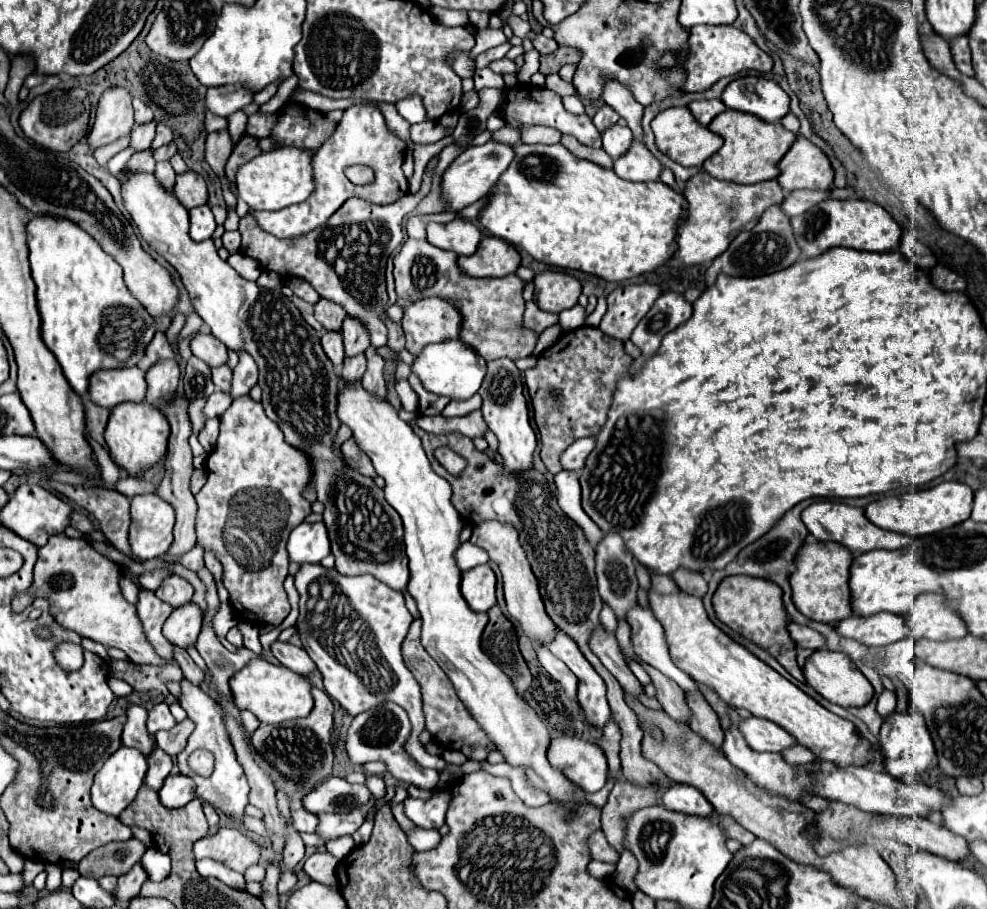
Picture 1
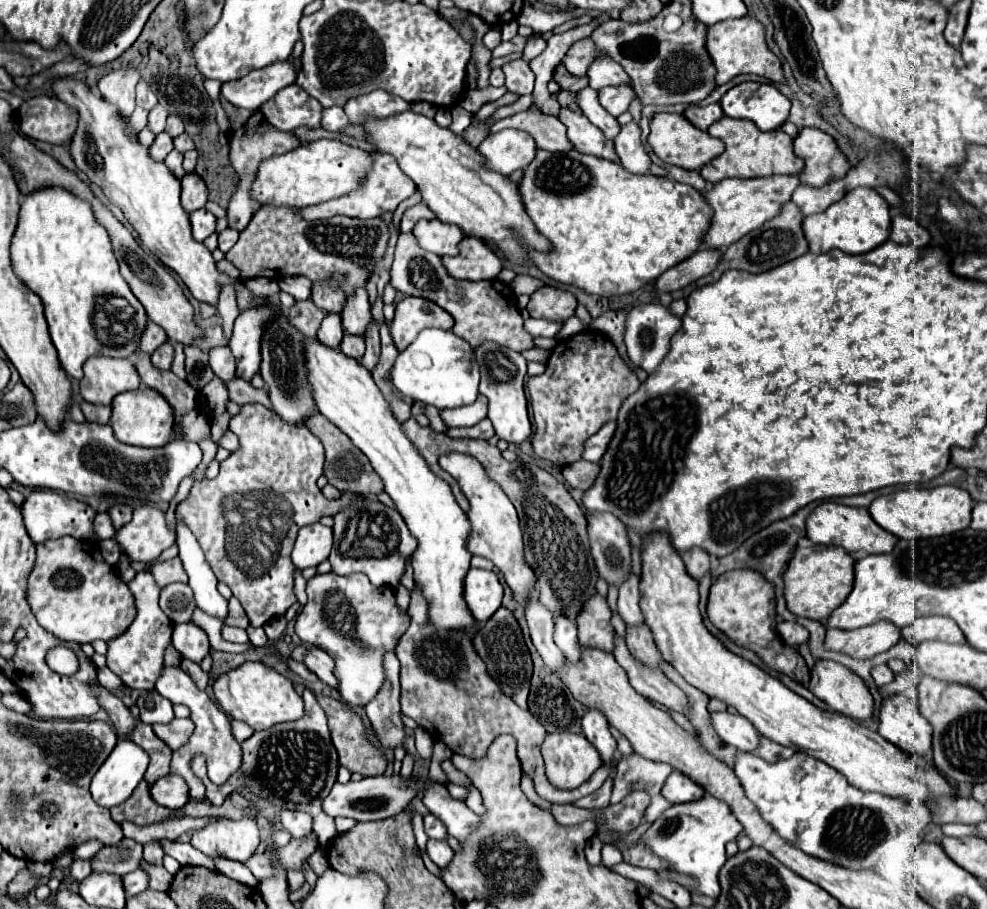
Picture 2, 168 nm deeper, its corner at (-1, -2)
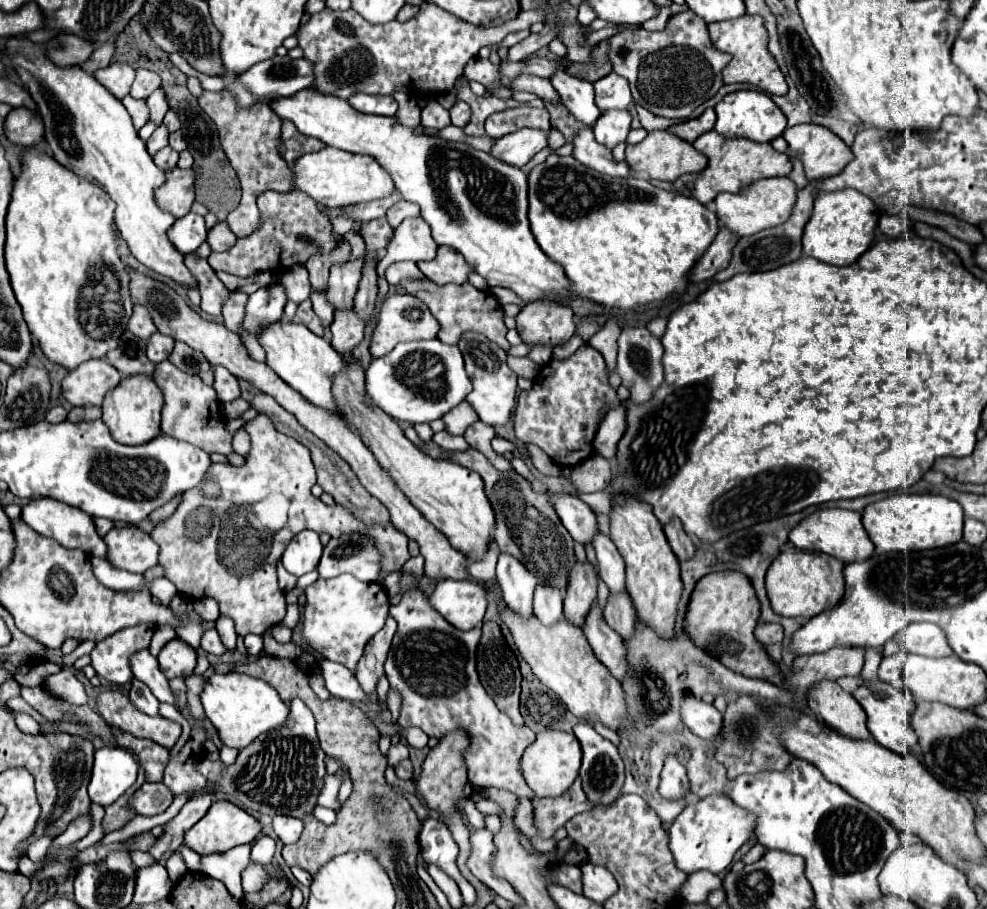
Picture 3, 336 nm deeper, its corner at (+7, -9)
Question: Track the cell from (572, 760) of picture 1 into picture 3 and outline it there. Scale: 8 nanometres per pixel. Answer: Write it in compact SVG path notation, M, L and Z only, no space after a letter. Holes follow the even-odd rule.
M557 729L541 731L521 757L521 775L525 777L525 783L533 789L535 797L563 795L575 781L579 767L581 767L581 749L577 737L573 733L565 733Z

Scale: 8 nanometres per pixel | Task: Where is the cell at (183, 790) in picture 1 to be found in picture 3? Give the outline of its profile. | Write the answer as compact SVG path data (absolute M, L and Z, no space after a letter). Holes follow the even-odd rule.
M143 783L131 797L129 809L137 815L157 815L163 813L173 801L173 793L163 783Z

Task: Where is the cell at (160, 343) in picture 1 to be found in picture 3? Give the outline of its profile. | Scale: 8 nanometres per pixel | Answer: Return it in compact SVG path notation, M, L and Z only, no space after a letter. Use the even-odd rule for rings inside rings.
M137 303L133 307L133 315L129 319L129 329L131 329L133 335L137 335L141 339L147 339L157 331L151 317L149 317L149 311L143 305L137 305Z

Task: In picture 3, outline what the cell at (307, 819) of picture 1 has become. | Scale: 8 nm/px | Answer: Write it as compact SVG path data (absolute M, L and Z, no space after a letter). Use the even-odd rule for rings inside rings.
M275 815L273 817L273 829L279 835L279 839L289 845L295 843L303 831L303 821L301 819L293 819L293 817L285 817L285 815Z

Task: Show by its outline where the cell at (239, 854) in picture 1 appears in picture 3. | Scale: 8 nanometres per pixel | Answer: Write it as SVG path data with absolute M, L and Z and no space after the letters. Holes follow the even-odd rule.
M215 801L209 807L207 815L201 821L197 821L197 825L193 825L193 829L189 829L185 833L185 845L189 845L199 855L223 853L223 851L229 851L229 849L233 849L237 845L251 843L261 833L261 829L263 827L261 827L261 823L255 817L251 817L249 813L239 809L231 801Z

